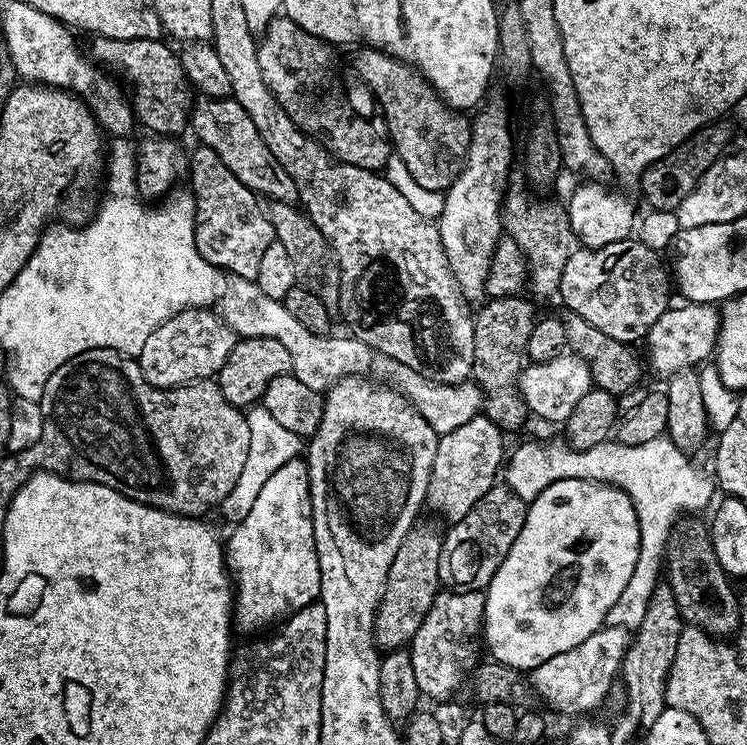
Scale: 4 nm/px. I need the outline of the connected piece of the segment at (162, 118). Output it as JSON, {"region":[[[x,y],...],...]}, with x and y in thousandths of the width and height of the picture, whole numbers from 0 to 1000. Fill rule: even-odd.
{"region":[[[130,48],[122,55],[122,79],[141,93],[162,97],[177,111],[174,141],[181,160],[199,172],[199,179],[214,185],[236,185],[254,166],[254,152],[260,144],[260,129],[254,122],[252,103],[246,101],[240,74],[213,54],[154,54]]]}

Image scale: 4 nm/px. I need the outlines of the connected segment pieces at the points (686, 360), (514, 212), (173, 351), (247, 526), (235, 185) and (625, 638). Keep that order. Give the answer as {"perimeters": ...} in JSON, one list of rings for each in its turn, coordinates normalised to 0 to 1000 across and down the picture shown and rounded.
{"perimeters":[[[[910,405],[910,409],[897,411],[870,438],[865,452],[867,462],[867,483],[873,494],[888,507],[898,507],[906,499],[930,495],[941,490],[942,482],[952,479],[959,471],[959,456],[964,452],[964,431],[967,419],[957,408],[924,408]]],[[[681,256],[675,266],[672,306],[693,328],[705,349],[705,385],[712,389],[711,396],[743,399],[750,389],[758,346],[763,346],[774,328],[766,313],[759,278],[751,270],[748,274],[744,268],[716,268],[701,258]]],[[[250,413],[244,421],[233,421],[201,454],[195,454],[195,464],[190,464],[190,475],[185,479],[187,495],[195,507],[209,521],[242,521],[245,515],[257,515],[262,510],[277,510],[288,506],[297,497],[303,481],[308,481],[308,470],[313,470],[317,450],[308,436],[284,413]]],[[[395,615],[372,627],[351,652],[333,690],[309,713],[311,721],[303,725],[303,756],[313,780],[313,843],[317,850],[348,848],[363,838],[373,839],[378,830],[403,821],[427,801],[428,761],[420,728],[411,616]]],[[[262,196],[254,204],[249,231],[253,238],[257,235],[254,256],[262,268],[262,329],[270,346],[312,372],[341,376],[356,330],[369,321],[357,283],[351,274],[348,279],[344,259],[319,244],[286,201],[272,196]]],[[[839,843],[801,844],[779,867],[758,872],[758,878],[742,878],[726,894],[711,898],[704,911],[712,919],[712,928],[723,934],[744,956],[787,956],[798,950],[814,934],[819,917],[826,917],[830,890],[841,875],[843,848]]]]}

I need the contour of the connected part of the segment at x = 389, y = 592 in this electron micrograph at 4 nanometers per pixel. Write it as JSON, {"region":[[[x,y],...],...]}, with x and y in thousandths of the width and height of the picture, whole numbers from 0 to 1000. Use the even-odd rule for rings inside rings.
{"region":[[[558,701],[538,722],[527,754],[522,754],[519,785],[503,821],[503,868],[510,872],[539,871],[560,851],[560,840],[570,830],[585,795],[590,793],[589,740],[594,726],[590,710]]]}

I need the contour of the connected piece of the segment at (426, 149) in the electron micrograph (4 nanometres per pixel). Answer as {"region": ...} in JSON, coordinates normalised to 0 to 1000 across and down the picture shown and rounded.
{"region":[[[487,62],[478,70],[482,71],[473,78],[471,86],[509,138],[519,187],[525,189],[526,200],[533,201],[533,209],[541,213],[548,239],[573,258],[598,258],[621,224],[621,212],[627,207],[632,184],[628,157],[621,157],[625,154],[620,149],[597,138],[578,119],[568,99],[548,86],[527,79],[506,64]]]}

